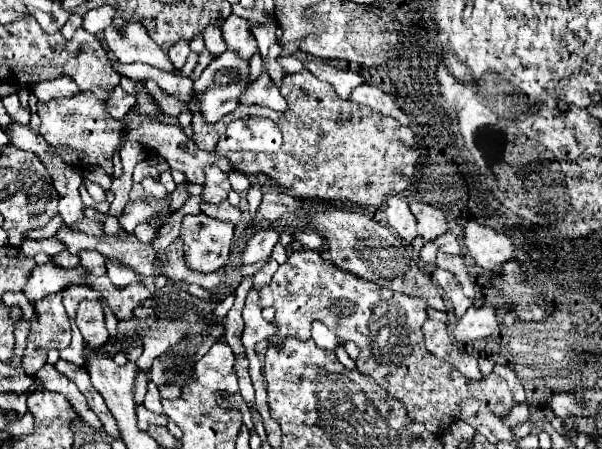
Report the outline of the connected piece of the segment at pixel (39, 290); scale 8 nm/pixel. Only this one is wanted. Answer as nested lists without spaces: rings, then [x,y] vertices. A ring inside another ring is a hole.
[[[53,264],[35,266],[29,284],[23,288],[23,294],[31,300],[49,296],[53,292],[63,290],[65,284],[80,285],[87,276],[87,270],[80,264],[73,269],[59,268]]]

